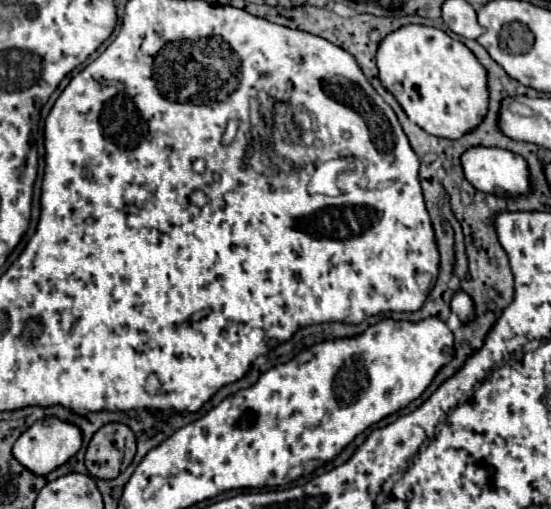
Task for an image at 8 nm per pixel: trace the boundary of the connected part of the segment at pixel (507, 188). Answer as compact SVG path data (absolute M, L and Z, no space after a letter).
M474 146L462 154L460 162L462 162L466 180L480 192L488 192L494 196L514 196L514 194L528 194L528 190L530 190L528 164L522 156L516 156L510 150L490 148L490 146Z

